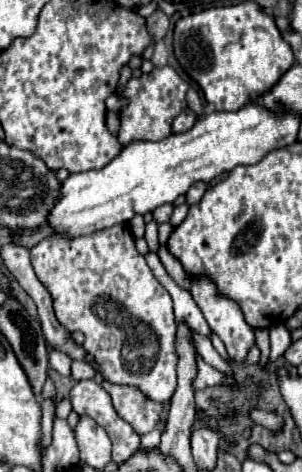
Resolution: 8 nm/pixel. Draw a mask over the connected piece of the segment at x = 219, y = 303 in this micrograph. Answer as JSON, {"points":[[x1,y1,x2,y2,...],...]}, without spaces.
{"points":[[205,278,191,280,191,294,197,298,211,330,223,340,231,360,243,362,251,346,255,346,255,330,245,322,237,302,217,294,217,288]]}

